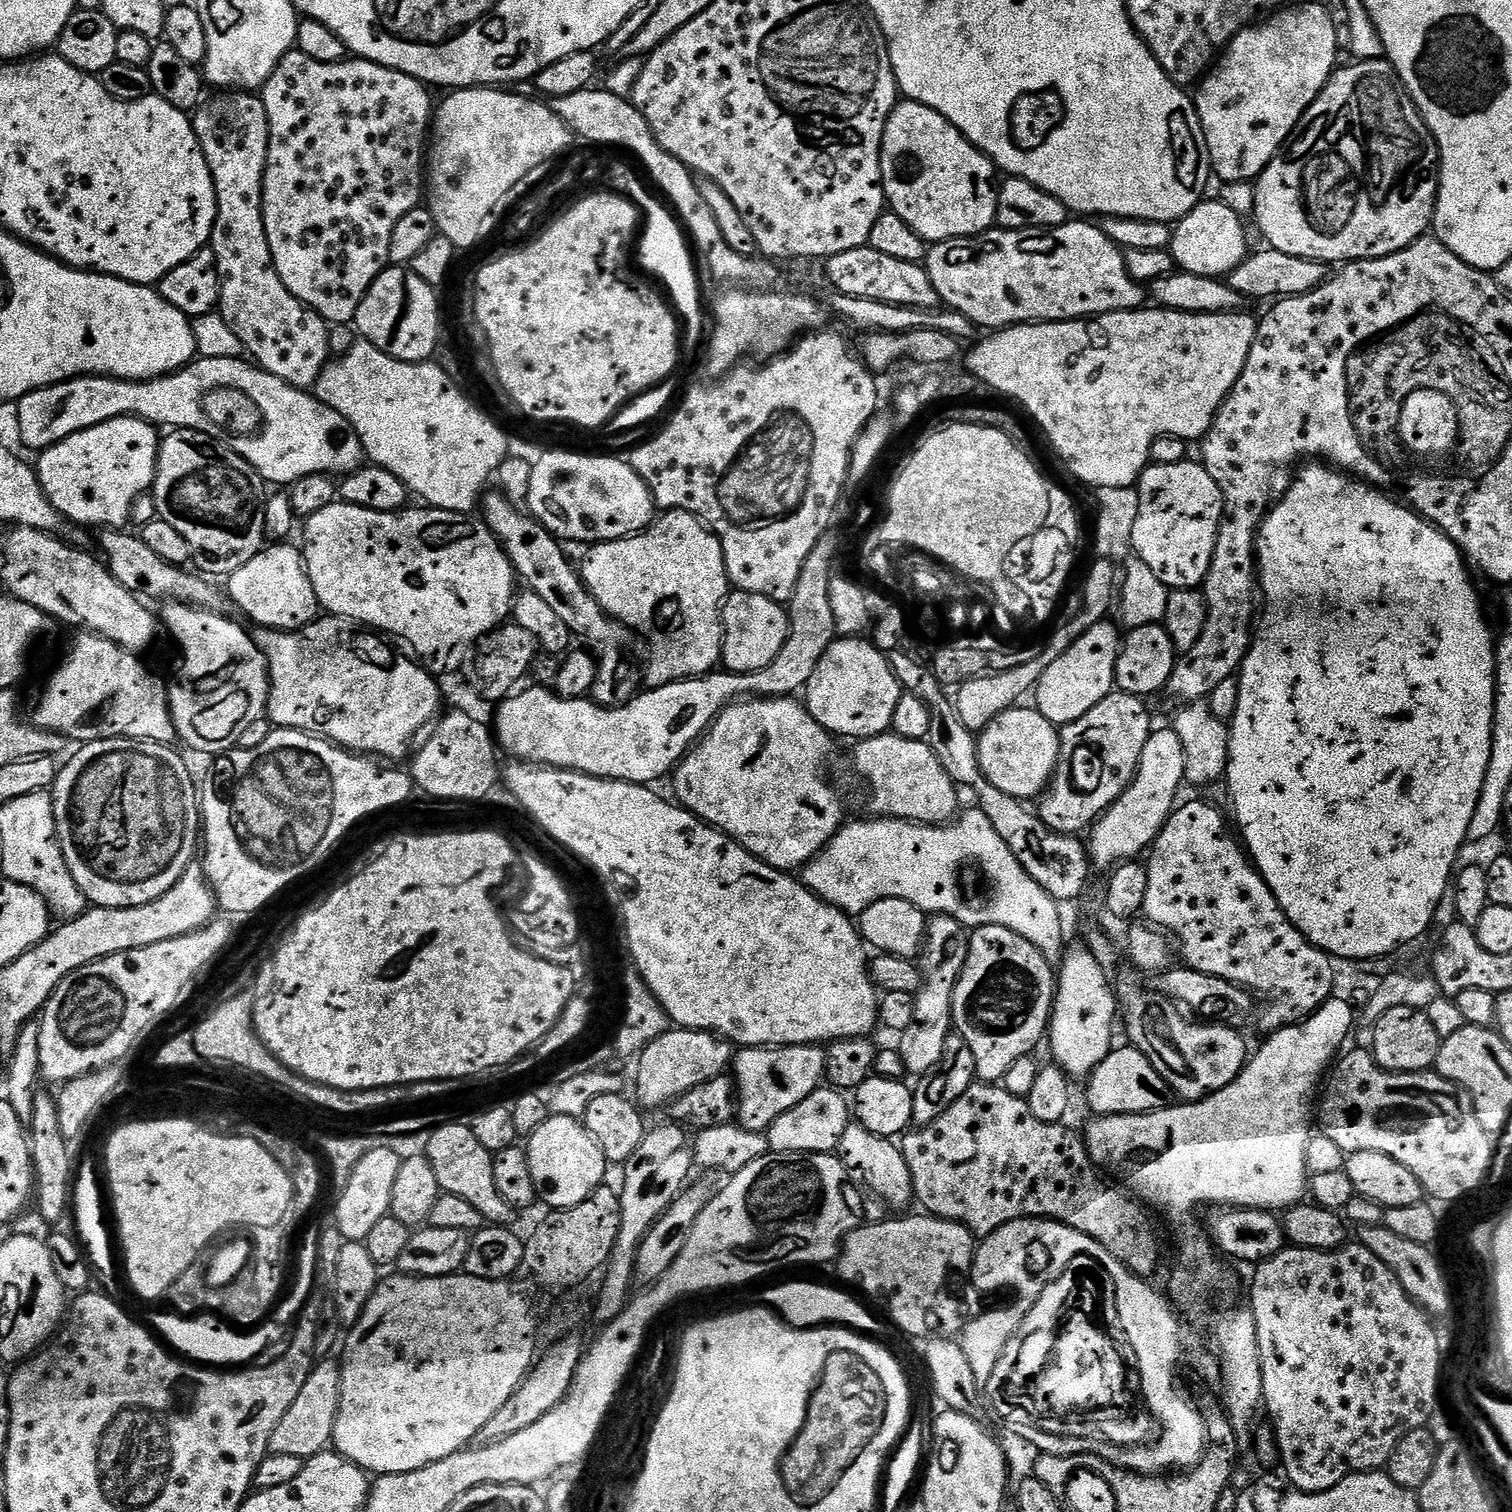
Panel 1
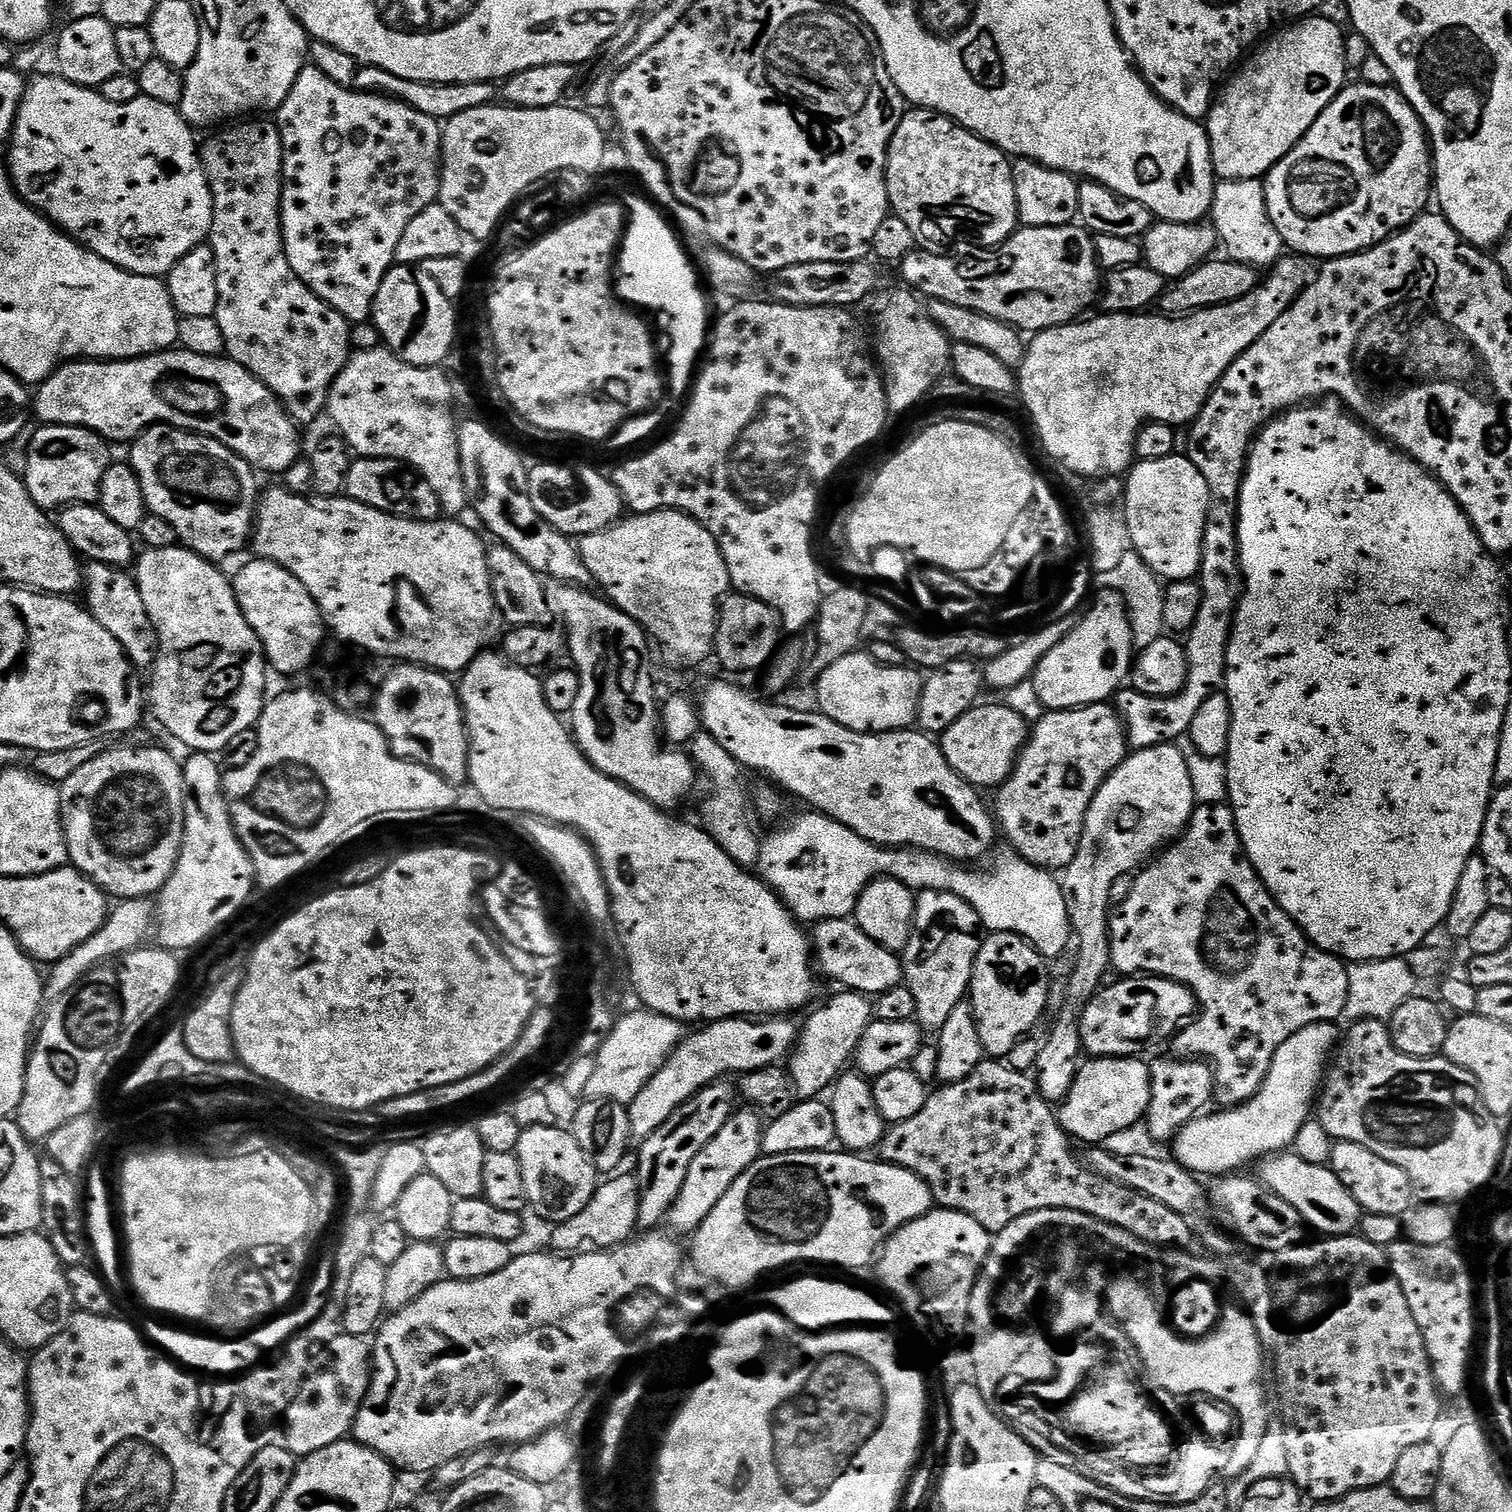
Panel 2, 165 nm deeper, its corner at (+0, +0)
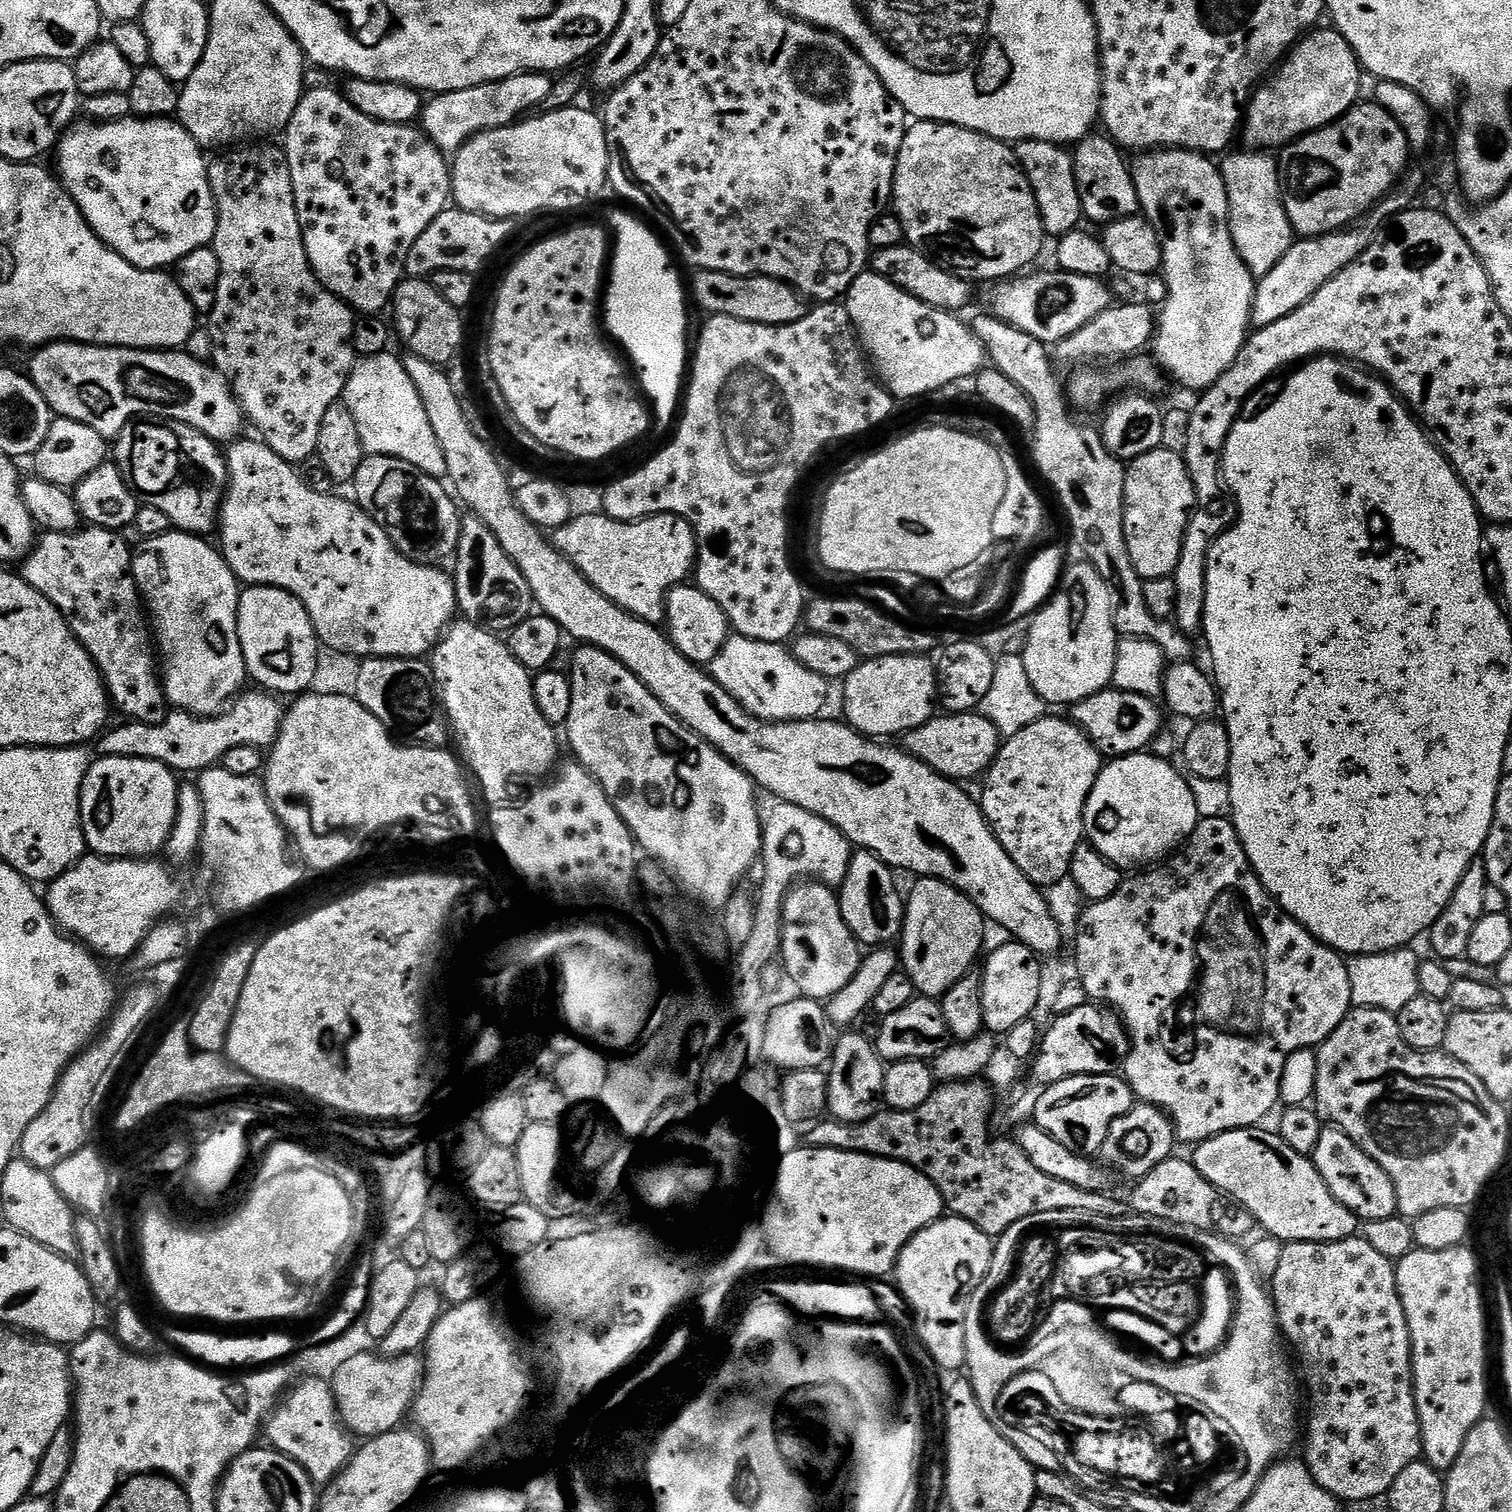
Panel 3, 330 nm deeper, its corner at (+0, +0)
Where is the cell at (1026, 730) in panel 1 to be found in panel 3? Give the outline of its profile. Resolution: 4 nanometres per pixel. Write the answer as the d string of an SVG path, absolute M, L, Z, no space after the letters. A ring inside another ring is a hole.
M976 710L937 714L921 728L905 732L902 736L902 744L907 751L927 761L936 772L957 782L965 782L971 776L979 777L987 773L996 761L996 755L1000 753L1001 743L1002 735L994 722Z

